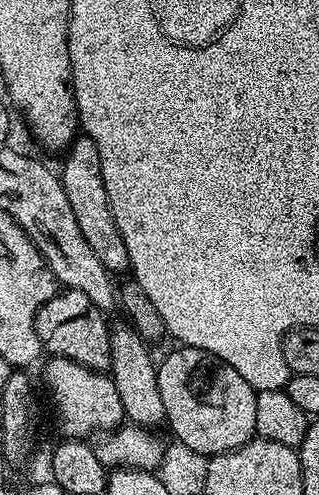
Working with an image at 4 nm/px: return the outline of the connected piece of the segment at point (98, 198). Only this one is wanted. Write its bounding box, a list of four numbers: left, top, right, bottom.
[58,134,130,274]

